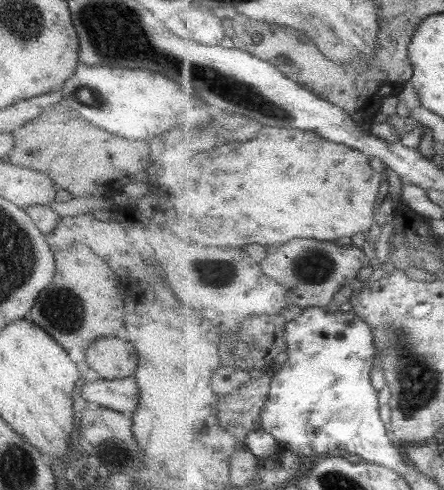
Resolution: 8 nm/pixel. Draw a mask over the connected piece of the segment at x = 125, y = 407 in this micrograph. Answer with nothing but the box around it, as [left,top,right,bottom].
[80,377,138,413]

